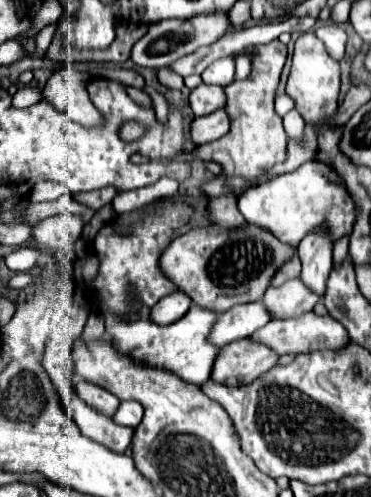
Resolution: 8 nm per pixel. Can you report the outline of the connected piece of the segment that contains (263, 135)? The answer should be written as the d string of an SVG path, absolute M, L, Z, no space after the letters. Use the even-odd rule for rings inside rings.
M279 39L257 45L251 55L251 75L243 79L241 83L231 83L225 87L227 95L227 115L231 119L231 129L227 135L223 135L217 141L211 141L207 145L195 147L193 155L199 155L205 161L215 161L223 167L221 177L223 179L259 179L265 175L265 171L271 171L273 165L283 163L287 155L287 133L283 129L281 117L273 109L275 91L279 85L279 75L283 71L287 59L287 45L283 45Z

